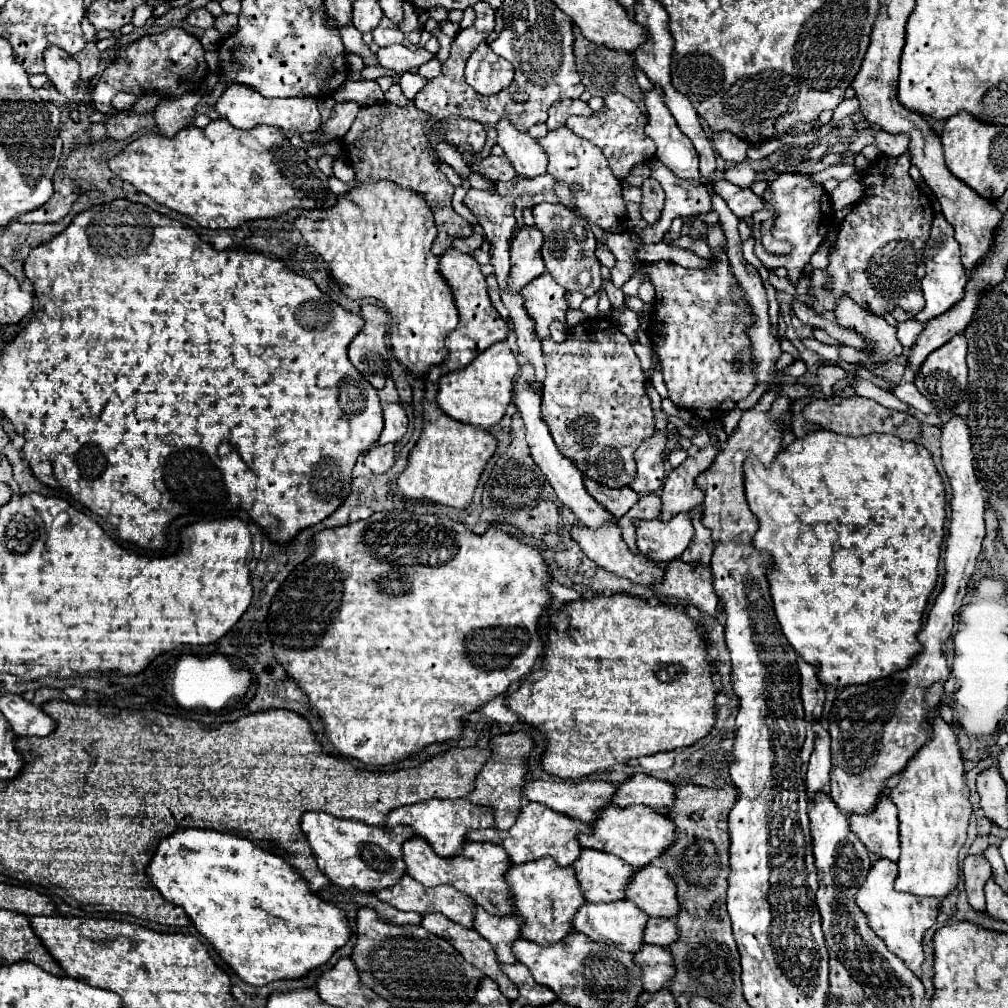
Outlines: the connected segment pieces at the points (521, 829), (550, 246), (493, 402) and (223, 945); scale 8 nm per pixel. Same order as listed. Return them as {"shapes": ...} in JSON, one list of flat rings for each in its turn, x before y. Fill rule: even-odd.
{"shapes":[[[527,803,521,807,517,821,513,823,511,829,507,829,507,831,471,829,467,833,467,841,501,845,513,863,527,863,527,861,537,861,541,857,553,857,557,861,557,865,571,865,579,857,579,851,581,851,577,835,587,833,587,831,591,831,589,823,571,819,571,817,557,813,541,803]],[[539,203,533,209,533,217,535,217,535,225,541,229,545,243,543,243,543,261,547,271,553,275,553,279,563,285,565,289,577,289,581,291,585,297,591,297,601,285,601,263,595,257,595,247,597,247,597,239,589,227,589,223,577,215,573,215,565,205,561,203],[581,273,591,273,591,283,589,285,581,285,579,283,579,275]],[[507,341,491,345,485,353,479,353,471,365,449,371,439,379,437,405,453,419,461,423,471,423,481,429,489,429,501,421,507,411,507,405,513,401,513,383,519,373,519,363,511,353]],[[193,827,177,829,177,833,171,833,159,843,145,873,169,903,183,907,195,929,207,937,219,957,239,975,239,979,255,987,277,979,303,977,307,971,327,963,351,935,345,913,313,895,301,875,297,875,287,861,233,833]]]}

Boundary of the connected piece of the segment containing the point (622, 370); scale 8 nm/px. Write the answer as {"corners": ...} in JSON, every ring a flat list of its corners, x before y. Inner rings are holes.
{"corners":[[591,317,567,331,563,343,555,343,551,337,543,341,543,357,547,365,547,377,543,381,543,421,547,423,557,449,587,477,605,483,609,487,631,485,635,477,635,441,645,441,657,431,651,399,645,393,643,371,639,357,633,351,629,337,625,337,615,321]]}

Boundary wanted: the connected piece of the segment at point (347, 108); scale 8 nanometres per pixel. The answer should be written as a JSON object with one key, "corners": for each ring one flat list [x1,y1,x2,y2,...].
{"corners":[[353,101,335,103,329,121,323,123,323,135,317,141,329,141,335,137,343,137,349,131,349,127,353,125,353,121,357,119,359,111,361,111,359,103,353,103]]}

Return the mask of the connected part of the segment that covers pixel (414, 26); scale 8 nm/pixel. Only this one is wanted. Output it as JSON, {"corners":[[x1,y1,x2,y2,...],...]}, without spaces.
{"corners":[[404,2,403,9,405,11,405,19,399,28,405,33,410,33,421,29,421,26,418,22,418,17,414,13,413,6,408,2]]}

